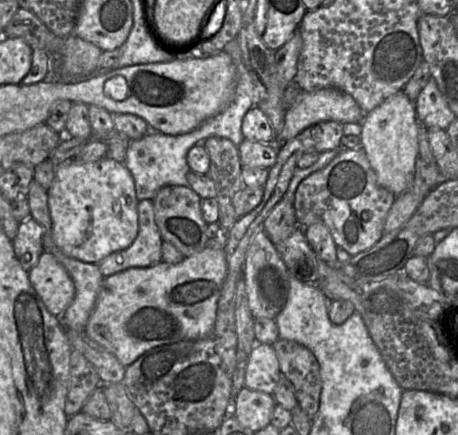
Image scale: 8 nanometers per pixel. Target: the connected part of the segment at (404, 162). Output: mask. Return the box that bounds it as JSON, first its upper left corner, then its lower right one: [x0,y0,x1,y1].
[360,91,418,196]

